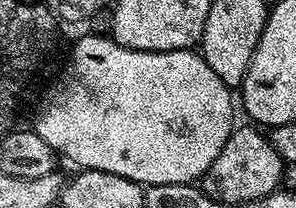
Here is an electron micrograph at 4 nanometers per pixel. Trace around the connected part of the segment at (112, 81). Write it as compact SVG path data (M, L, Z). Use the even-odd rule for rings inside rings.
M90 32L89 37L81 37L73 45L73 54L69 57L69 66L65 69L65 74L61 77L61 82L50 91L45 97L45 102L41 105L41 110L37 113L37 118L31 121L32 128L37 130L39 139L45 140L47 143L51 143L51 147L56 149L58 154L62 158L65 157L69 161L74 161L77 167L81 169L94 169L95 171L107 171L111 175L123 175L123 179L131 179L134 183L142 187L148 187L150 185L159 184L187 184L192 185L200 182L201 178L205 176L207 167L211 167L211 163L215 163L215 159L219 159L219 151L223 151L223 147L227 143L227 139L232 135L235 128L235 120L233 121L233 105L235 109L235 97L231 94L230 86L223 83L223 79L219 79L219 75L215 75L215 71L211 71L211 67L207 67L204 56L200 52L194 51L193 49L176 49L175 51L163 51L162 53L156 53L155 51L135 51L134 49L128 49L123 47L120 43L113 40L112 36L102 35L99 33Z

